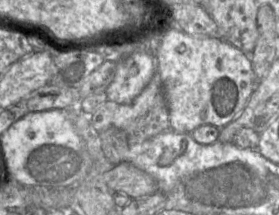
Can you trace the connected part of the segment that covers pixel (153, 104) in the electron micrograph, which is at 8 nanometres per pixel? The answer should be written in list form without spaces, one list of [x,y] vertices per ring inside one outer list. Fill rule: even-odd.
[[[156,72],[148,85],[130,104],[118,104],[108,100],[96,108],[90,119],[98,133],[105,131],[111,126],[124,131],[130,145],[144,142],[169,130],[169,110],[160,75]]]

